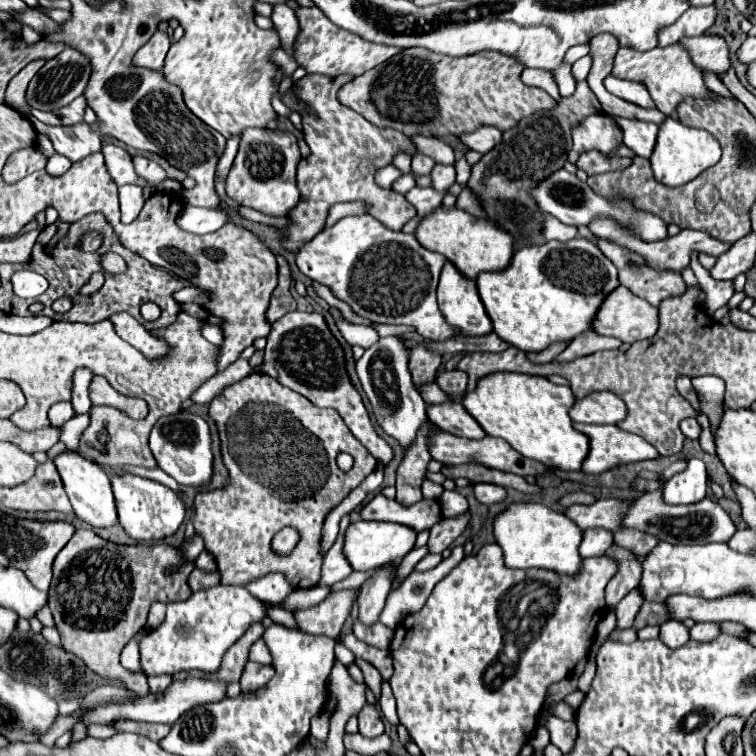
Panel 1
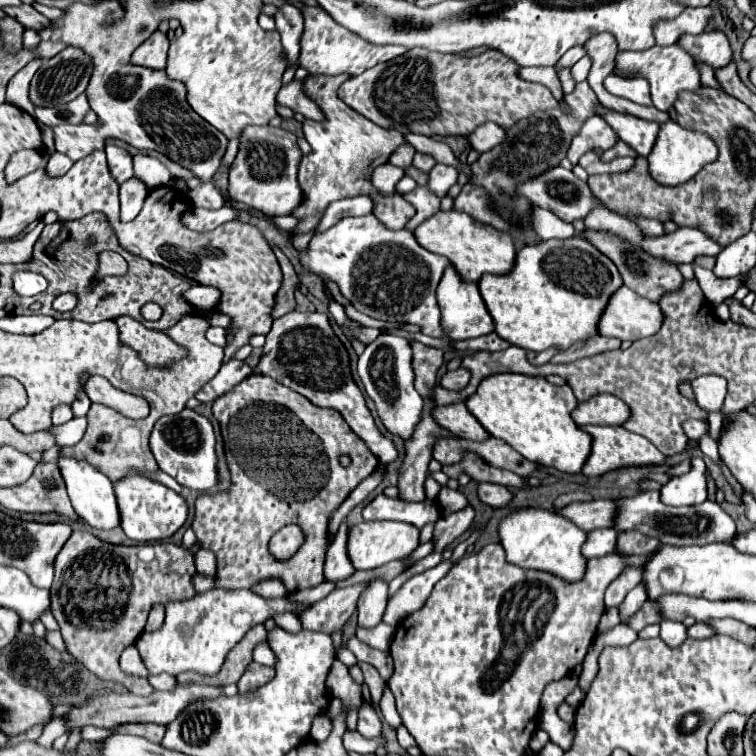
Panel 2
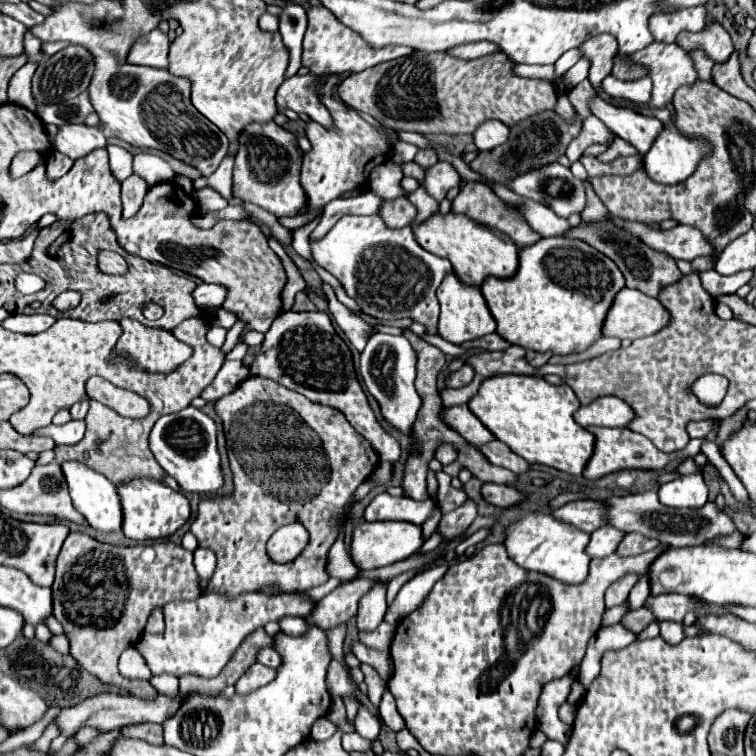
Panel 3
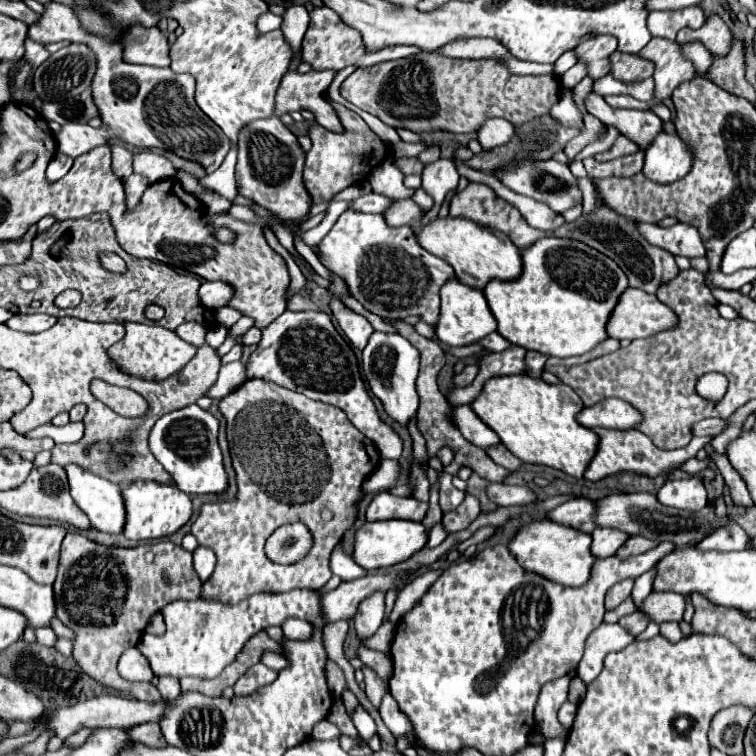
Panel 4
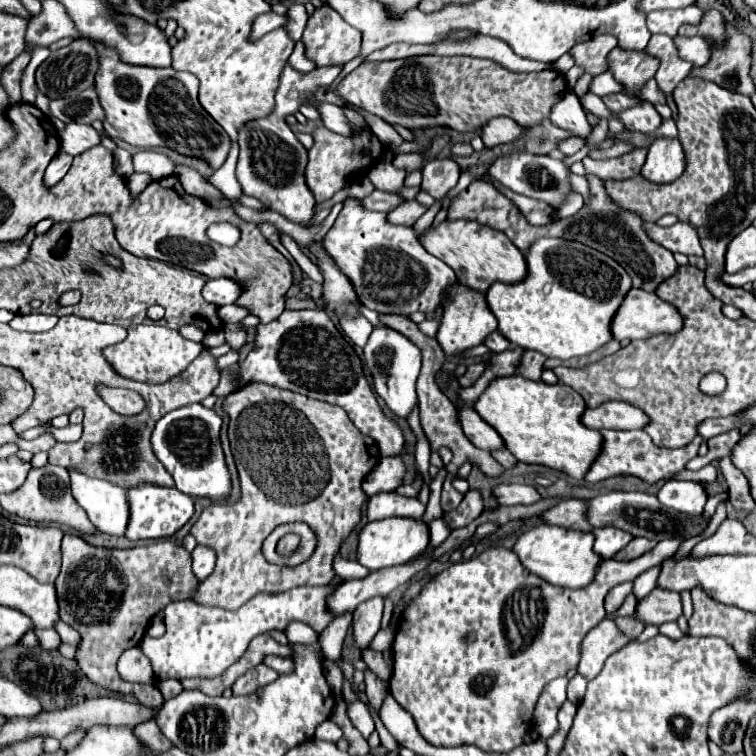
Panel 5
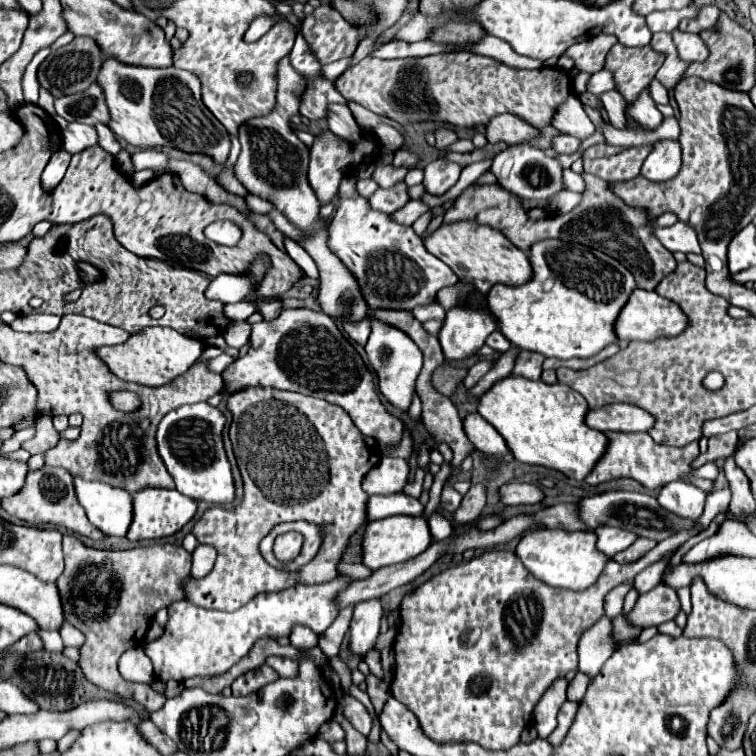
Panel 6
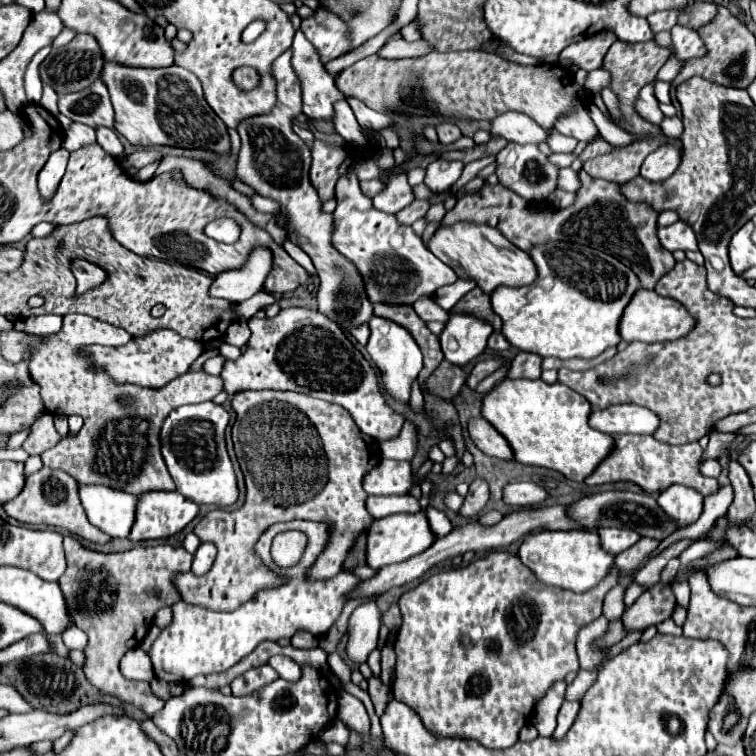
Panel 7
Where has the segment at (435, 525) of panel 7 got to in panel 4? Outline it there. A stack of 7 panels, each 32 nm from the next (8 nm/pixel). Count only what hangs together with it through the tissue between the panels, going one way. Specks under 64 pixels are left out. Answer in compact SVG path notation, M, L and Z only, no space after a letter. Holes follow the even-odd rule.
M436 524L434 528L432 528L432 532L430 532L430 536L428 536L428 542L426 542L426 548L436 548L442 540L446 538L446 532L444 532L444 528L442 528L442 524Z

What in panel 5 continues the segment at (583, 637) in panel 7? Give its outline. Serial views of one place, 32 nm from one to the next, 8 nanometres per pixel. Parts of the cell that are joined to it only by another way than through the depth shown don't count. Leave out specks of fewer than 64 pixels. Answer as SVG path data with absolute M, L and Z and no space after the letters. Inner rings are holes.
M602 620L596 628L592 628L584 642L582 642L582 658L578 664L578 674L582 674L586 680L592 680L600 674L600 668L604 666L604 660L624 648L631 639L624 636L620 632L620 628L616 628L616 624L612 620Z

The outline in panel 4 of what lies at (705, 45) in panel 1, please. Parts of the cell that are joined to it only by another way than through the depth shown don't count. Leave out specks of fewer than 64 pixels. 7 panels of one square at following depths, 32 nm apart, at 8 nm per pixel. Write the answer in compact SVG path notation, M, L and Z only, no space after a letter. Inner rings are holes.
M710 16L700 30L680 30L676 38L678 44L688 44L694 40L702 42L712 56L726 56L732 46L732 34L718 16Z

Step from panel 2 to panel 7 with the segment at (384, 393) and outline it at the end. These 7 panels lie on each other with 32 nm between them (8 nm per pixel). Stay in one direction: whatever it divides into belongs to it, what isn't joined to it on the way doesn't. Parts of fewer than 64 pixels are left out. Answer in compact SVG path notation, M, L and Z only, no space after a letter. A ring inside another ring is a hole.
M372 316L368 324L370 324L370 340L366 344L366 352L370 354L370 362L374 364L374 368L380 372L380 386L390 398L402 404L408 404L412 382L422 370L422 352L414 342L414 338L398 324L388 322L384 318L376 318L376 316Z

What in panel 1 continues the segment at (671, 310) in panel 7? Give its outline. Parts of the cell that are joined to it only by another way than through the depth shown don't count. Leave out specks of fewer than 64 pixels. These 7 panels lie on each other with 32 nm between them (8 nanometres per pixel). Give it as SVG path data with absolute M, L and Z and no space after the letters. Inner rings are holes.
M618 286L604 298L604 304L600 304L598 316L592 320L592 330L634 344L656 334L658 308L632 294L628 288Z

